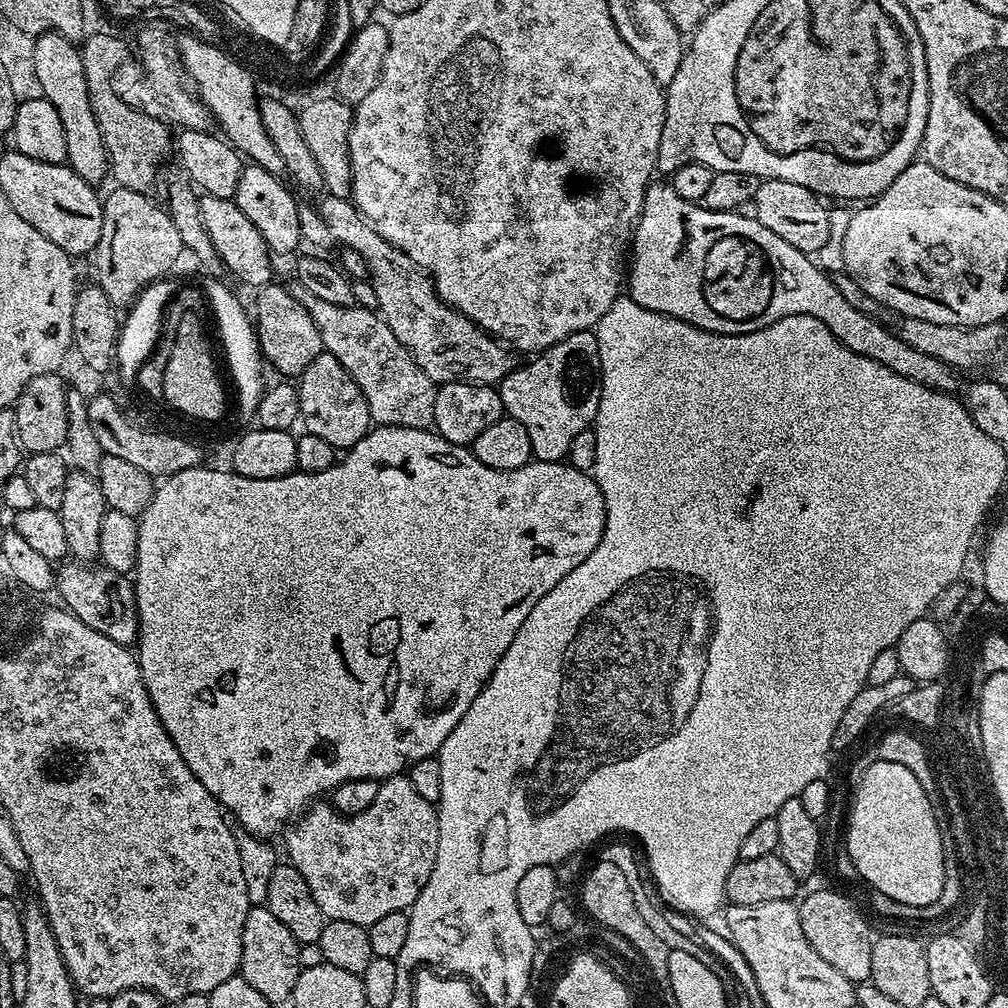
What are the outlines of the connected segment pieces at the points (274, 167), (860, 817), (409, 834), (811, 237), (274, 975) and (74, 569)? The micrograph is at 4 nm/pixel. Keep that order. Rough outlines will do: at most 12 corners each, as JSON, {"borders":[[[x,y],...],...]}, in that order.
{"borders":[[[187,34],[176,50],[222,135],[283,177],[252,84],[218,49]],[[878,759],[855,785],[851,867],[897,905],[942,894],[926,790]],[[407,775],[362,814],[313,803],[287,859],[328,920],[411,909],[437,805]],[[761,179],[756,220],[817,254],[830,208],[798,182]],[[249,907],[239,975],[273,1006],[298,982],[300,945]],[[65,563],[55,591],[90,630],[135,645],[133,581],[103,566]]]}

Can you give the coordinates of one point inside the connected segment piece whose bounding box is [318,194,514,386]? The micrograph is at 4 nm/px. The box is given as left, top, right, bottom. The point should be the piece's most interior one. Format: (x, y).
(448, 347)

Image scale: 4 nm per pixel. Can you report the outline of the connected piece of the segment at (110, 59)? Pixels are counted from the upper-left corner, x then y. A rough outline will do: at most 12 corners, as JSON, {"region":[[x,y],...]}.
{"region":[[108,32],[79,45],[111,179],[151,193],[173,155],[169,125],[116,93],[128,48]]}

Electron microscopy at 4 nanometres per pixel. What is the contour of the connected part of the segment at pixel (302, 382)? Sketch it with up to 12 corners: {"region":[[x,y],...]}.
{"region":[[323,351],[298,378],[304,432],[337,450],[373,427],[358,382]]}

